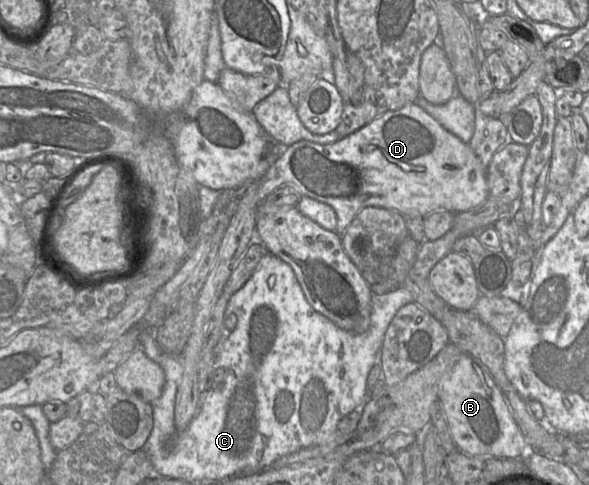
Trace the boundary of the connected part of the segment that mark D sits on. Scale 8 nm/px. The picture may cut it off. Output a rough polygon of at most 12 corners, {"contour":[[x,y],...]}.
{"contour":[[418,104],[288,146],[257,185],[331,206],[465,212],[490,196],[470,145]]}

